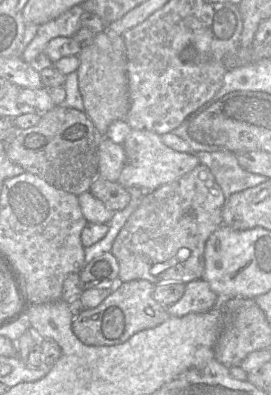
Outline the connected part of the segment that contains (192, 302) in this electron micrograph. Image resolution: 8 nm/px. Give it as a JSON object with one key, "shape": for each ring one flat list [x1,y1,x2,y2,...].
{"shape":[[203,278,185,284,183,296,168,307,170,316,182,317,190,313,209,311,217,302,217,294]]}

